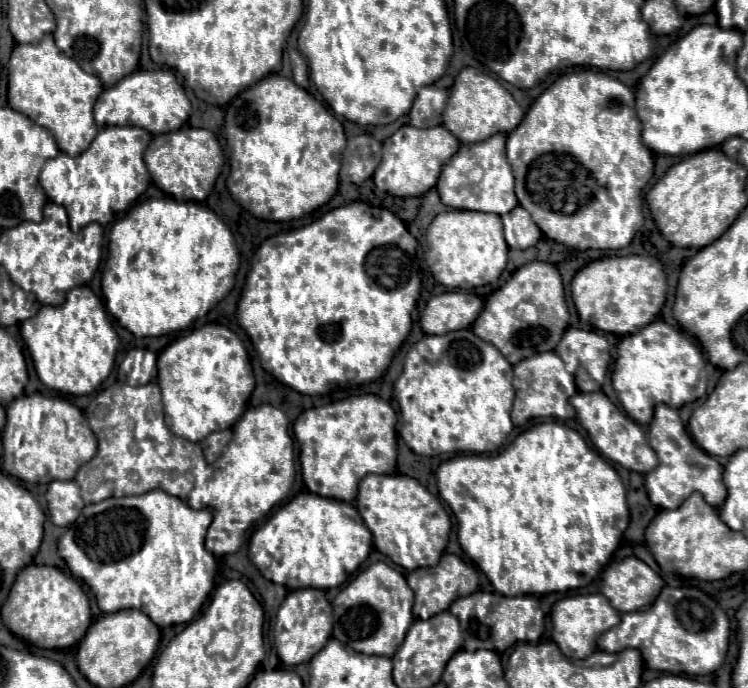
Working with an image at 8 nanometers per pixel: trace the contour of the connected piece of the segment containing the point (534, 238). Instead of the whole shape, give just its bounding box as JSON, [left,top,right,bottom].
[501,206,541,248]

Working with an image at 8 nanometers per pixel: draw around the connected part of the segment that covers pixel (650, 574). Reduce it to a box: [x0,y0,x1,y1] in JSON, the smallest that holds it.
[601,556,665,612]

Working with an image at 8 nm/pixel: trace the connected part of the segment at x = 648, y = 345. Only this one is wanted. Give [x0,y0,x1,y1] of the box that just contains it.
[611,320,701,424]

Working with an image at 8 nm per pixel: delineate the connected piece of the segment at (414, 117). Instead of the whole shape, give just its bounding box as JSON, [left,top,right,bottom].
[409,86,447,128]

